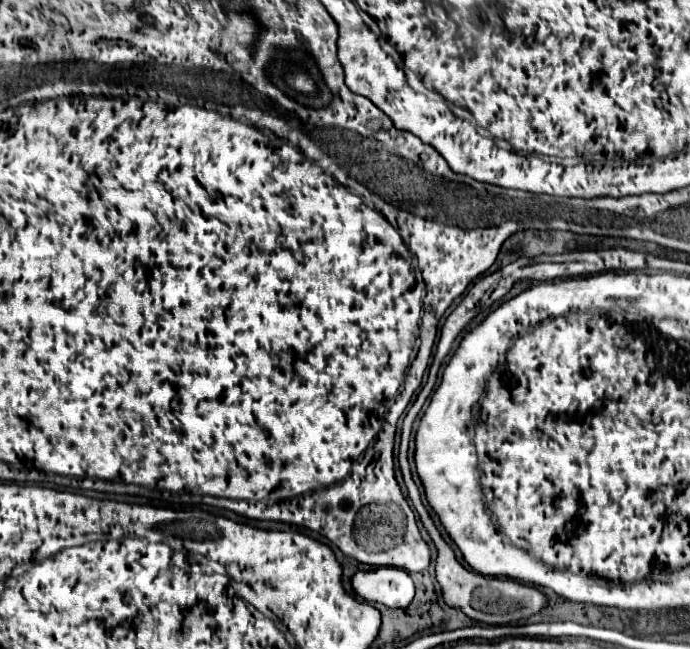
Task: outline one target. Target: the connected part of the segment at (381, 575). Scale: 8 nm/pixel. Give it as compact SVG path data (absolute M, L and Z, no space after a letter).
M379 567L371 571L357 571L351 579L353 589L365 601L387 607L409 607L415 595L413 579L397 567Z

